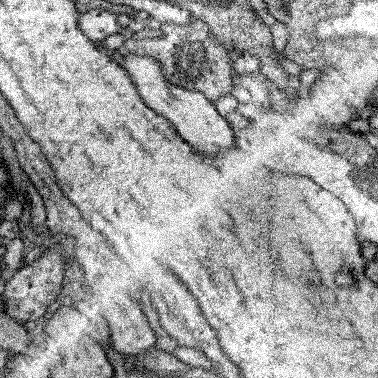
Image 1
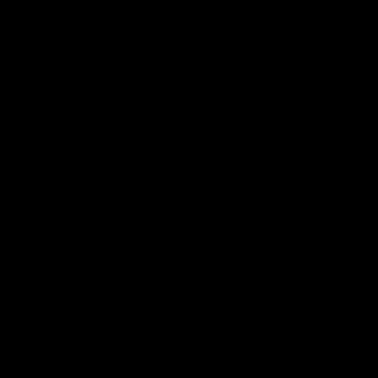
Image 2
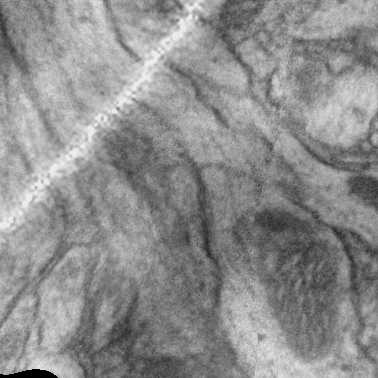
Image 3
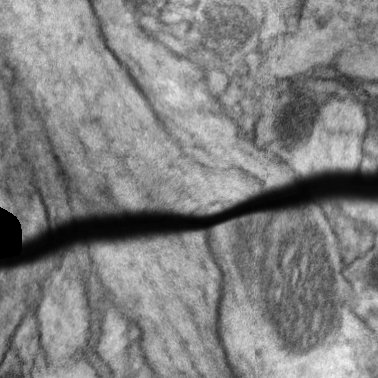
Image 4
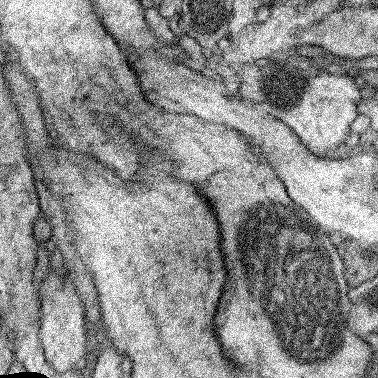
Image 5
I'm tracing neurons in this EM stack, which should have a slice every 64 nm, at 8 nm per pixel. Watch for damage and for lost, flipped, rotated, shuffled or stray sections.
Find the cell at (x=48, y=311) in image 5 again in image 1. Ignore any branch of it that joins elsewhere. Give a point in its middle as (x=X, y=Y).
(x=88, y=363)

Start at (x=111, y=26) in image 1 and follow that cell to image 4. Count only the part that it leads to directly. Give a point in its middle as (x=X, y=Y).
(x=148, y=23)

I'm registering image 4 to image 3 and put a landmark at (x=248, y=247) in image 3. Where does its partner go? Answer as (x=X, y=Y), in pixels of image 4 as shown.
(x=253, y=244)

